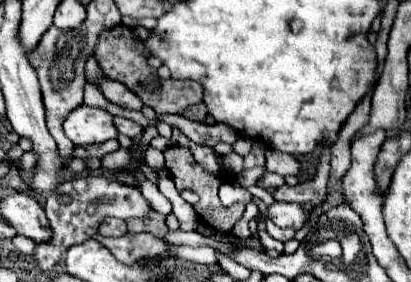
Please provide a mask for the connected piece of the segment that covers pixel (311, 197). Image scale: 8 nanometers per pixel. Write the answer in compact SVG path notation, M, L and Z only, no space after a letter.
M323 144L322 152L317 164L316 179L298 183L296 187L282 185L274 191L276 201L292 201L292 203L312 203L314 207L320 207L326 201L328 193L328 179L330 175L331 151L330 145Z

